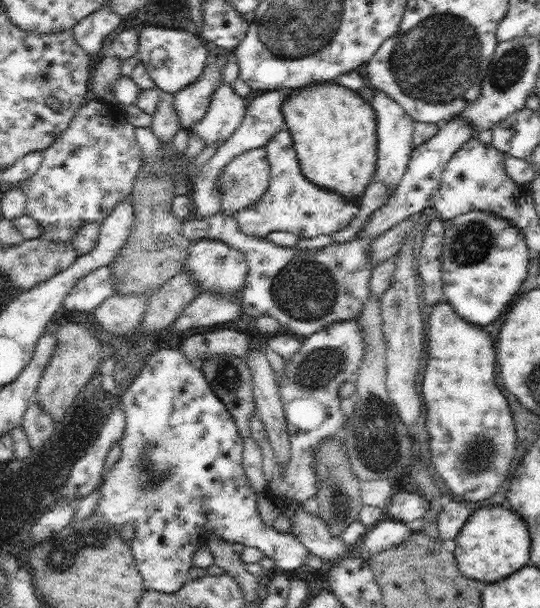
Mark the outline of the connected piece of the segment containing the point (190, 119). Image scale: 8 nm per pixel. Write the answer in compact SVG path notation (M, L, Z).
M227 55L209 57L207 66L199 80L174 93L175 110L179 114L182 128L189 130L195 123L203 120L211 97L222 81Z

